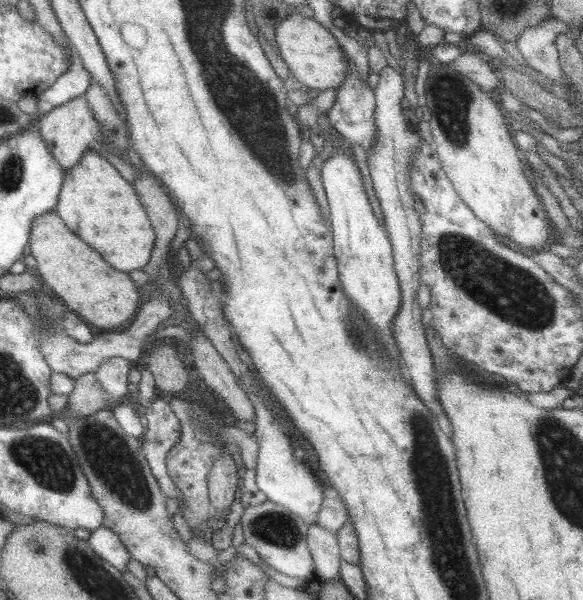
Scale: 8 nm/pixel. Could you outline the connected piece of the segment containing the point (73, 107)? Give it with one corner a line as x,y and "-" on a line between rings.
85,96
75,97
41,117
39,130
41,131
41,138
47,143
48,149
53,153
64,171
75,166
80,158
92,150
93,145
98,143
100,139
105,139

